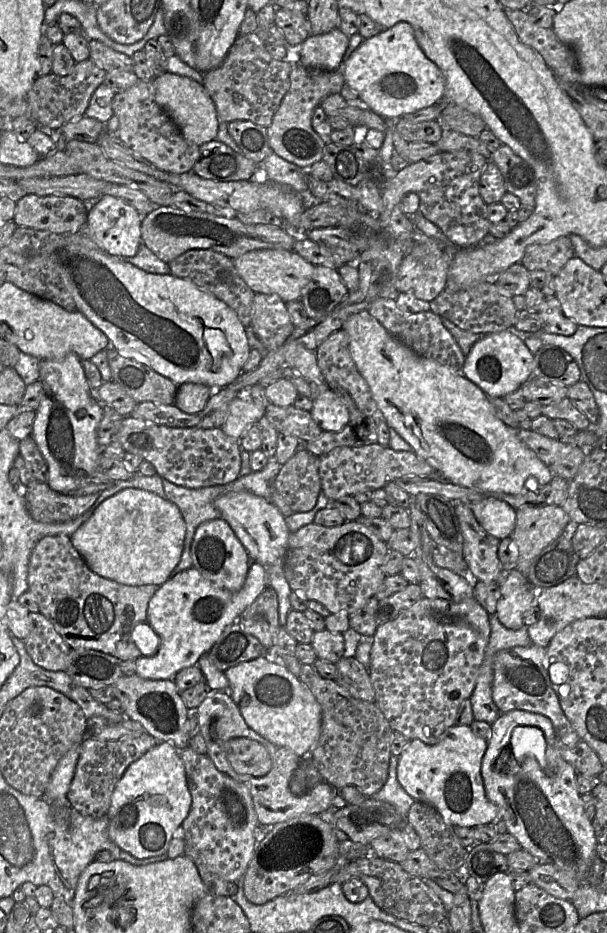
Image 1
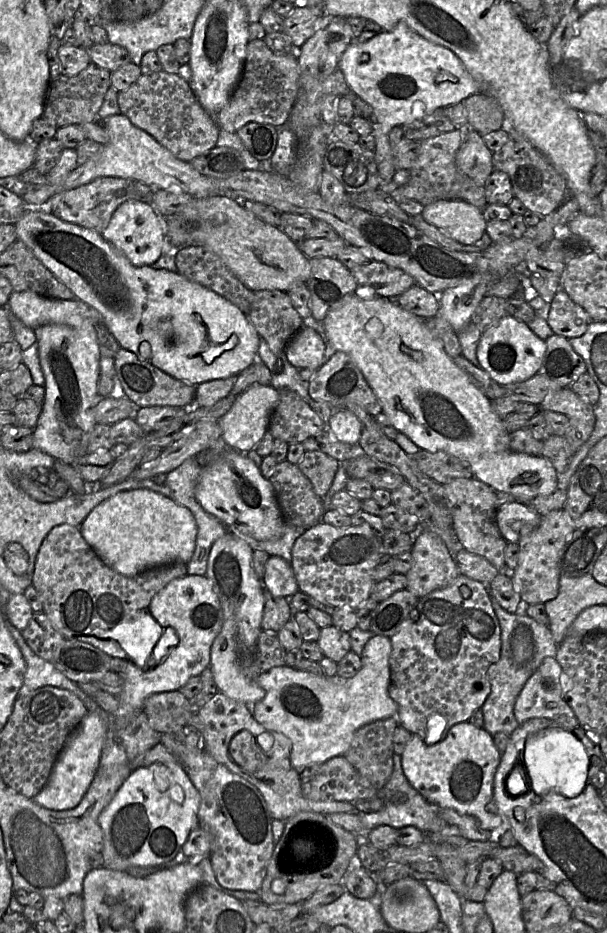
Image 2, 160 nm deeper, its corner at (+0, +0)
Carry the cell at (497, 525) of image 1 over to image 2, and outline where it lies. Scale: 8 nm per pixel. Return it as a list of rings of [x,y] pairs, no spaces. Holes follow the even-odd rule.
[[[516,501],[501,503],[496,512],[498,529],[507,543],[517,544],[539,525],[540,520],[539,513]]]

